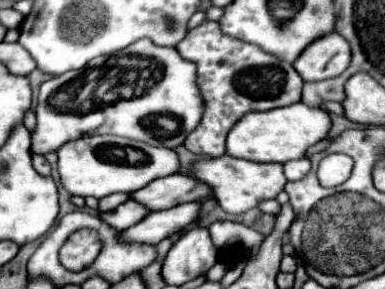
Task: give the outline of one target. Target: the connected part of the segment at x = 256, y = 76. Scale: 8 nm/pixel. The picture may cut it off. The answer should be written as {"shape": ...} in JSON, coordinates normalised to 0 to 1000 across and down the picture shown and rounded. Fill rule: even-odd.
{"shape":[[[530,69],[519,90],[499,97],[483,131],[457,159],[457,173],[478,208],[509,221],[509,277],[519,332],[530,346],[525,415],[478,484],[478,505],[499,533],[530,533],[551,547],[571,540],[582,526],[582,484],[592,450],[639,388],[753,367],[784,339],[790,277],[753,215],[696,187],[660,152],[577,118],[566,76]]]}

